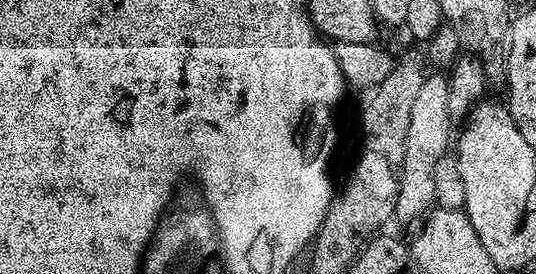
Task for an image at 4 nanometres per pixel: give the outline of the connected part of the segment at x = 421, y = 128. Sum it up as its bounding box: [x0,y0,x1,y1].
[395,71,454,223]

